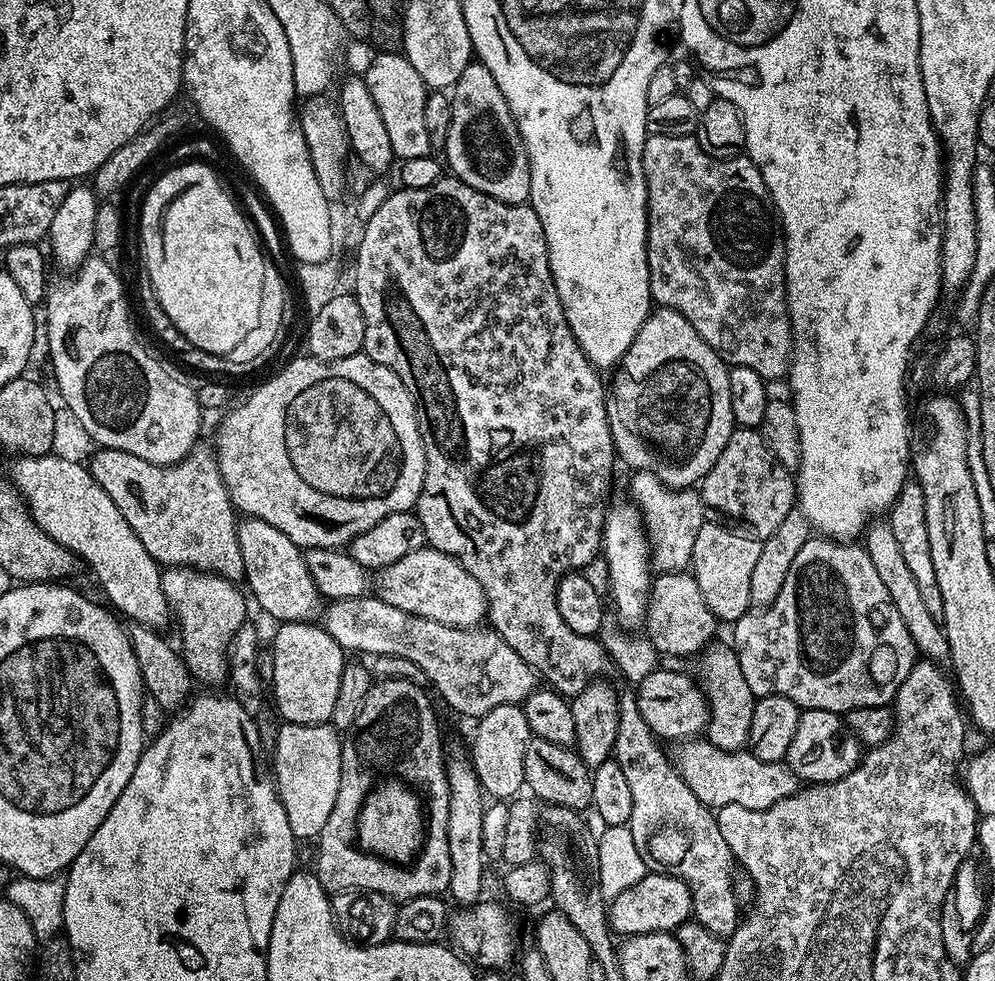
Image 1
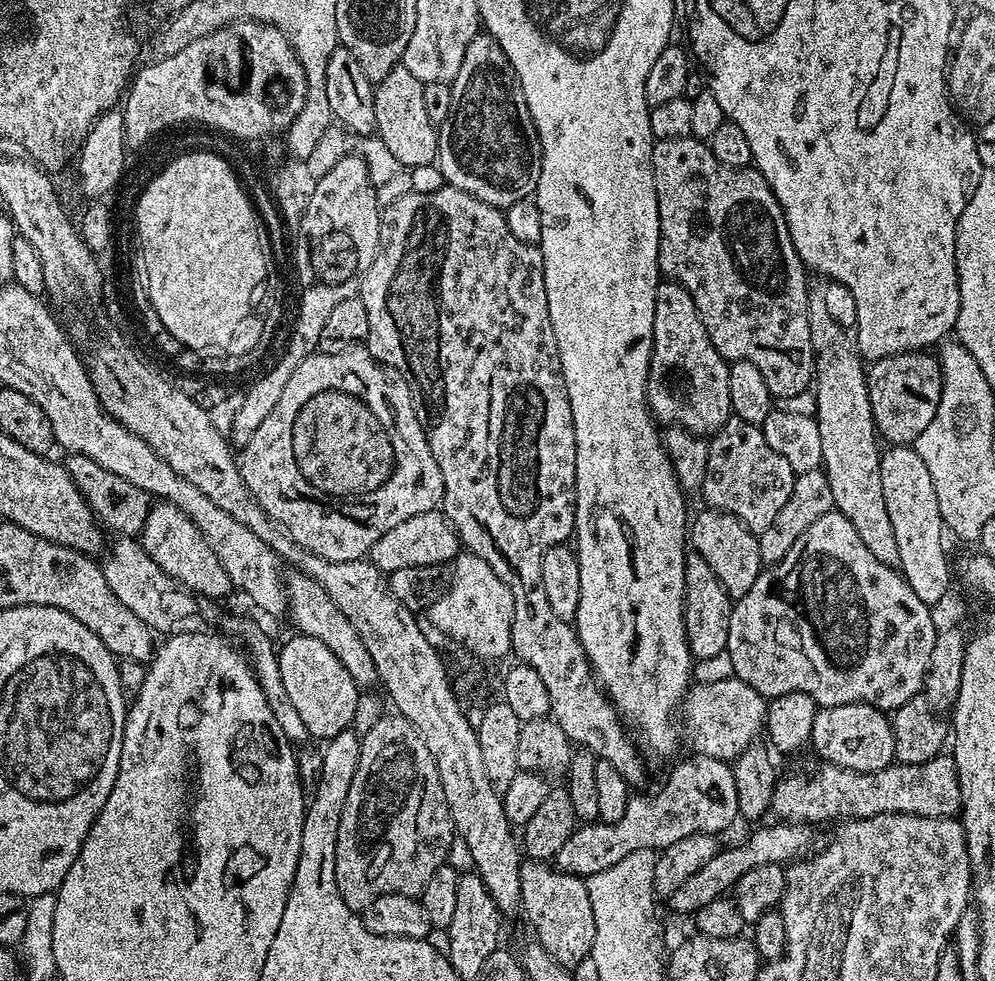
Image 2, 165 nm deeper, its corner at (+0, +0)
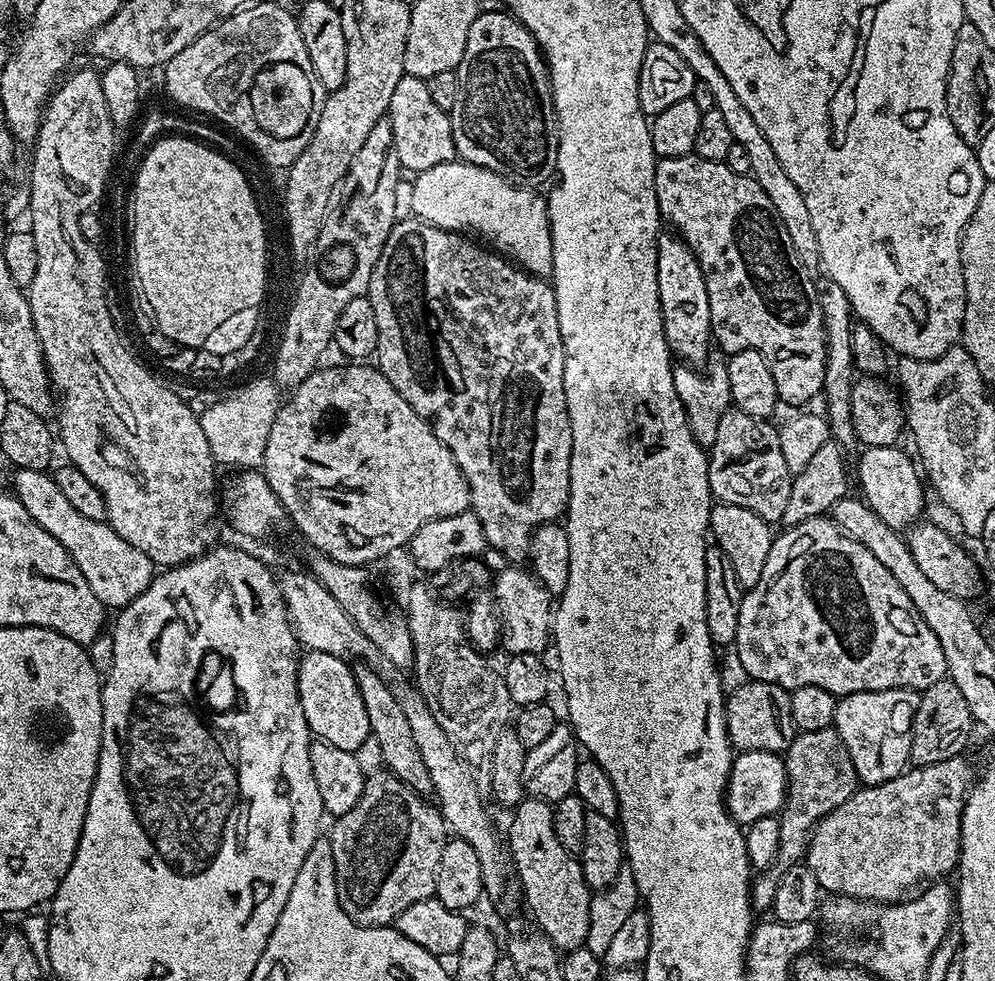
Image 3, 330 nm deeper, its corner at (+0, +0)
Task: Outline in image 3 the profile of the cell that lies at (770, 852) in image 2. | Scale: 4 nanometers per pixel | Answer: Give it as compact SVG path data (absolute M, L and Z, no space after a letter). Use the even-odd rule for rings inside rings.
M961 754L954 758L946 758L946 762L934 762L930 766L921 768L912 766L900 773L899 776L890 778L881 784L869 784L857 787L856 793L842 806L838 806L826 818L822 818L812 829L812 837L808 839L808 855L806 863L808 869L818 878L821 889L825 893L835 896L849 896L855 900L875 900L877 904L898 904L909 894L915 893L921 886L929 882L939 881L947 872L955 873L960 862L960 827L962 826L962 810L964 800L968 797L968 790L974 783L974 764L967 760L967 755Z

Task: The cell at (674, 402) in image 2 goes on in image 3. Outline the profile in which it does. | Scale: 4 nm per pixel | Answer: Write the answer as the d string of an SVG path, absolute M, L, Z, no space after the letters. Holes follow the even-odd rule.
M664 230L656 238L656 269L664 337L672 349L672 355L677 361L689 366L703 365L709 359L708 344L710 348L713 339L710 298L706 294L706 278L702 274L702 266L698 266L698 258L694 258L690 246L683 238Z

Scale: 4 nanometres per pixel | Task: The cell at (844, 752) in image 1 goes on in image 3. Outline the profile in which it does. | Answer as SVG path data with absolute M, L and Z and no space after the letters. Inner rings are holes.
M911 688L859 692L837 699L834 727L842 742L846 742L846 751L861 785L881 784L909 767L912 723L919 701L920 692Z

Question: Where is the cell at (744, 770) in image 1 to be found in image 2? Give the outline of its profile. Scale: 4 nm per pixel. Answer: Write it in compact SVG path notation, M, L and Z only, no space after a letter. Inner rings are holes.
M941 754L921 764L893 762L877 772L855 772L827 762L819 766L820 776L792 772L777 779L770 809L773 817L794 824L819 826L827 820L861 820L886 812L953 818L961 815L960 783L951 755Z

